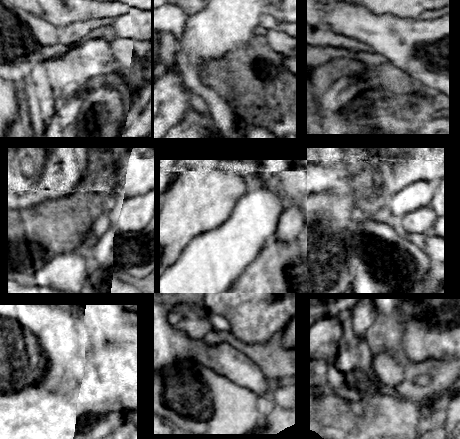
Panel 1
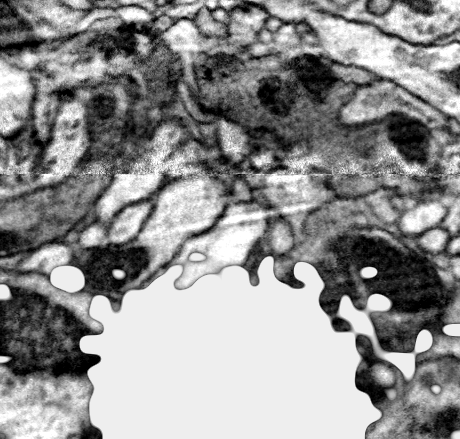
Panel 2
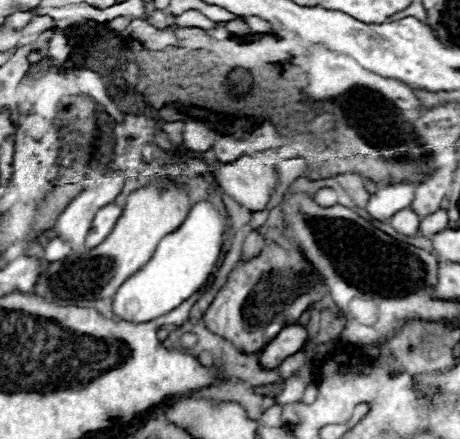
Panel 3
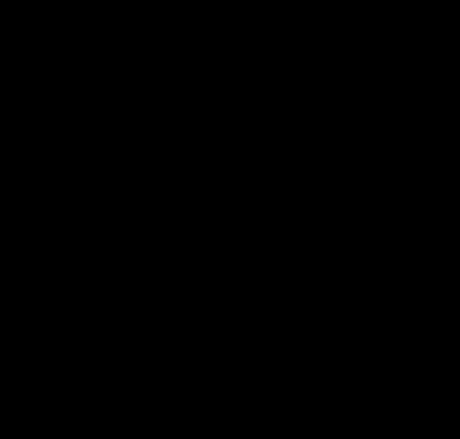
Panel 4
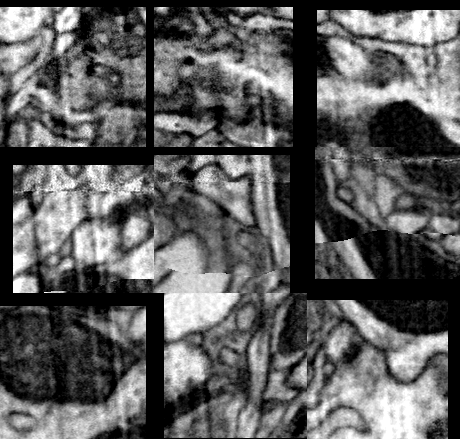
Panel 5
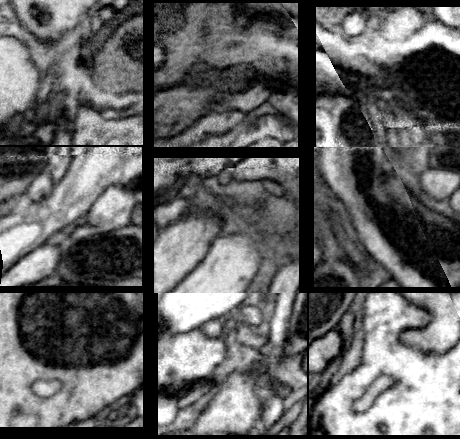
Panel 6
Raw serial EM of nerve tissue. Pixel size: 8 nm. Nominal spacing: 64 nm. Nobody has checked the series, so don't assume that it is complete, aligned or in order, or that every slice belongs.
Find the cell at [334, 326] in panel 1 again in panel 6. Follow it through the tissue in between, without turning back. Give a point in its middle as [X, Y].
[314, 360]

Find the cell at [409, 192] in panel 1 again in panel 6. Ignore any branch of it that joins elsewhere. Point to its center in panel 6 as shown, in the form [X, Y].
[440, 184]

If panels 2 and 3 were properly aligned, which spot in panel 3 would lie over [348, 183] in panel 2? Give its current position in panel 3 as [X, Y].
[314, 168]

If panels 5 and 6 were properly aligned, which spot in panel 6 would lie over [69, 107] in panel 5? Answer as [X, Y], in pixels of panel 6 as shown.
[112, 86]

